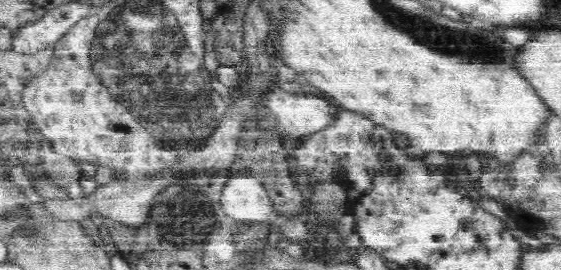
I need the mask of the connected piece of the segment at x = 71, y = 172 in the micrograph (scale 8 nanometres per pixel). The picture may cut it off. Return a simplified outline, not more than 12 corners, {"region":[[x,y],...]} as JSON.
{"region":[[47,139],[40,155],[47,177],[65,187],[83,176],[81,160],[59,153]]}

